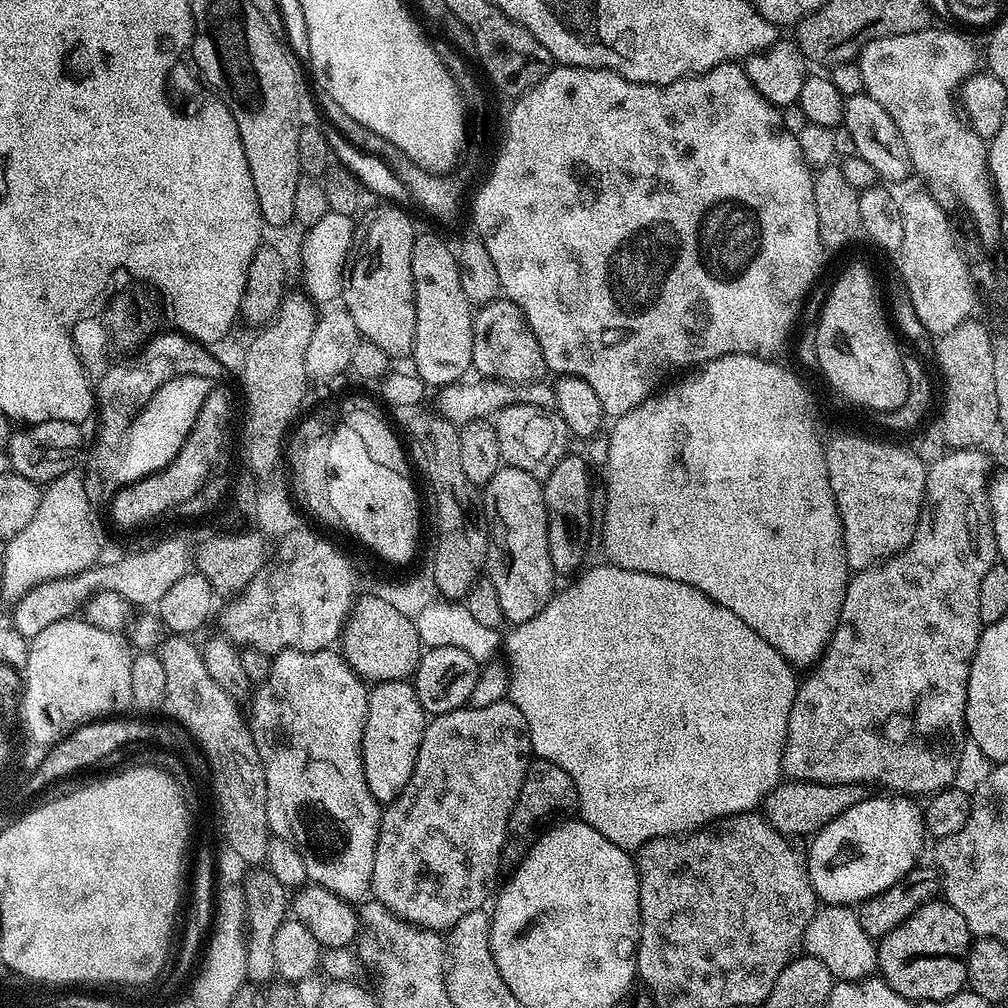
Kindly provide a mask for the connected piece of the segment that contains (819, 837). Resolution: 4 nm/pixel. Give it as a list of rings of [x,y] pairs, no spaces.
[[[872,794],[868,800],[858,802],[858,806],[850,806],[846,814],[838,814],[834,822],[830,822],[821,832],[811,837],[807,845],[808,873],[810,882],[814,886],[817,897],[825,905],[849,905],[856,906],[865,900],[869,900],[874,894],[886,890],[897,884],[904,878],[907,872],[917,867],[920,851],[926,841],[926,829],[924,827],[924,813],[921,805],[915,804],[915,799],[904,794],[886,794],[890,796],[878,796]]]

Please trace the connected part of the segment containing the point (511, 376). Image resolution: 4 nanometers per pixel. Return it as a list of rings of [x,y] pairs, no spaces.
[[[499,298],[483,305],[475,313],[472,329],[472,368],[480,371],[481,377],[505,380],[508,383],[530,383],[539,381],[545,375],[546,369],[538,338],[534,338],[522,310],[514,301]]]

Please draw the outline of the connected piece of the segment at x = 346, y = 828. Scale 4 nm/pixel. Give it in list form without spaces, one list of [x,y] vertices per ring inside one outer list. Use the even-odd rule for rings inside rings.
[[[287,648],[285,652],[275,653],[269,677],[255,689],[250,700],[250,705],[252,704],[250,727],[254,746],[257,748],[265,768],[266,814],[271,835],[281,836],[286,842],[294,845],[298,854],[302,854],[302,862],[306,862],[306,874],[311,883],[321,884],[326,890],[338,894],[338,898],[349,902],[363,901],[369,895],[374,874],[374,850],[378,846],[378,838],[380,837],[382,808],[370,794],[370,786],[366,786],[366,774],[364,773],[364,727],[368,713],[369,691],[369,685],[353,672],[339,651],[299,652],[293,648]]]

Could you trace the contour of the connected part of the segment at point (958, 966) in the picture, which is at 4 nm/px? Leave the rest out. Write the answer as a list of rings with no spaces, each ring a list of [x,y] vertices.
[[[943,899],[923,904],[906,922],[894,926],[878,942],[879,975],[891,988],[907,1000],[948,1000],[965,991],[968,982],[968,945],[974,937],[966,926],[966,918]]]

